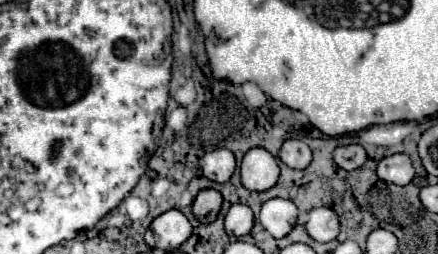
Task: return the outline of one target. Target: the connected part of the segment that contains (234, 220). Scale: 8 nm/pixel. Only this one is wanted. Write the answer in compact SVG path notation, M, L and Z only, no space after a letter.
M232 205L228 209L226 219L224 219L224 227L226 227L228 235L232 235L232 237L248 235L252 225L254 225L254 215L248 205Z

